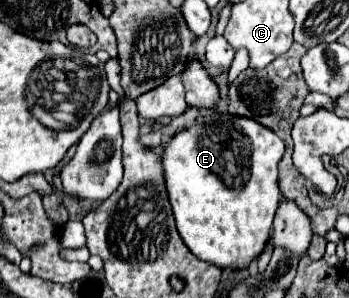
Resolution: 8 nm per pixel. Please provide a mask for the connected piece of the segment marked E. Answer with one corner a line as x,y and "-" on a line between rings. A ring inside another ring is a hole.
206,112
196,124
180,130
164,144
162,166
176,228
186,246
200,258
220,268
244,268
254,260
272,234
272,220
278,208
278,162
284,156
284,142
260,122
228,112

